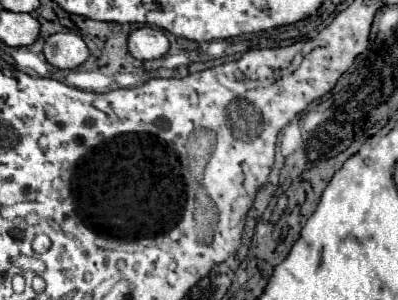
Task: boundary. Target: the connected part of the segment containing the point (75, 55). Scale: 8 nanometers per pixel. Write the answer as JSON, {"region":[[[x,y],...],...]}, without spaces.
{"region":[[[55,33],[45,41],[45,59],[59,69],[75,69],[89,59],[85,41],[75,33]]]}

